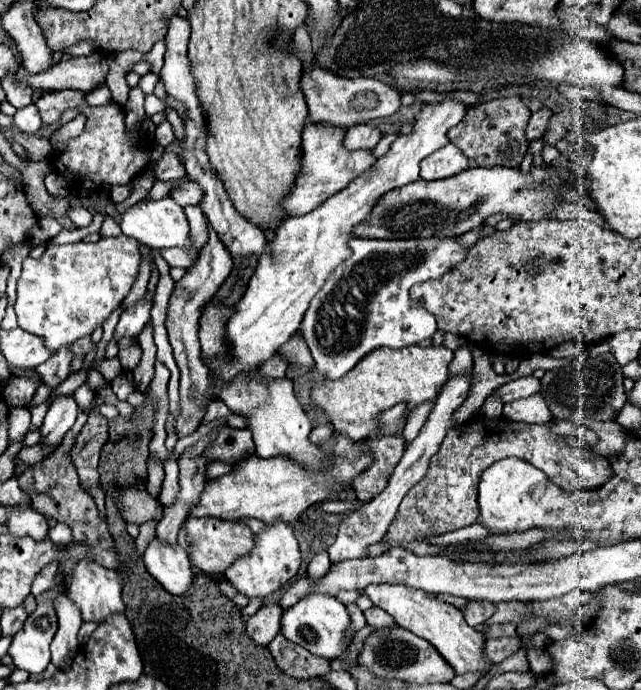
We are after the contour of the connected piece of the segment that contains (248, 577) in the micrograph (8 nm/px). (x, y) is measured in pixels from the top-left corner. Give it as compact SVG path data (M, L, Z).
M278 521L274 525L268 525L260 535L256 535L256 547L250 555L240 557L226 569L224 577L226 581L238 589L238 593L246 595L248 599L252 597L268 597L276 593L284 583L288 583L292 577L296 577L300 569L300 551L298 551L298 541L292 533L292 529Z

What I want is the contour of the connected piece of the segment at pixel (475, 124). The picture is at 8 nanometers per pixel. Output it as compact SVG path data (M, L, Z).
M518 97L486 101L486 103L470 107L466 117L448 131L448 139L476 167L498 167L498 165L520 167L528 149L528 139L526 139L524 129L528 125L530 115L532 115L530 109Z

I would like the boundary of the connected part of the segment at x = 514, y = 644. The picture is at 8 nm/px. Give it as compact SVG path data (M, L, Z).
M498 637L498 639L488 639L486 641L486 657L490 663L500 663L504 661L506 657L514 655L518 649L520 649L520 643L522 639L518 637Z

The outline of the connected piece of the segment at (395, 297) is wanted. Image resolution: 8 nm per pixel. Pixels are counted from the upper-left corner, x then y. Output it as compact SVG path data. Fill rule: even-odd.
M426 237L426 239L350 239L348 241L348 247L352 249L352 255L340 263L332 275L328 277L328 281L322 285L322 289L314 295L314 299L310 301L310 307L308 311L304 313L304 319L302 319L302 325L300 325L300 331L304 335L304 341L316 361L316 369L326 377L326 379L340 379L342 375L346 375L364 355L368 355L370 351L378 349L378 347L392 347L392 349L400 349L400 347L408 347L408 345L418 345L422 339L428 339L436 333L436 321L434 321L434 315L432 313L426 313L424 309L420 307L412 307L412 301L410 301L410 287L414 283L420 283L420 281L428 281L428 279L440 279L444 277L450 269L454 269L460 261L464 261L468 249L458 241L458 237Z

